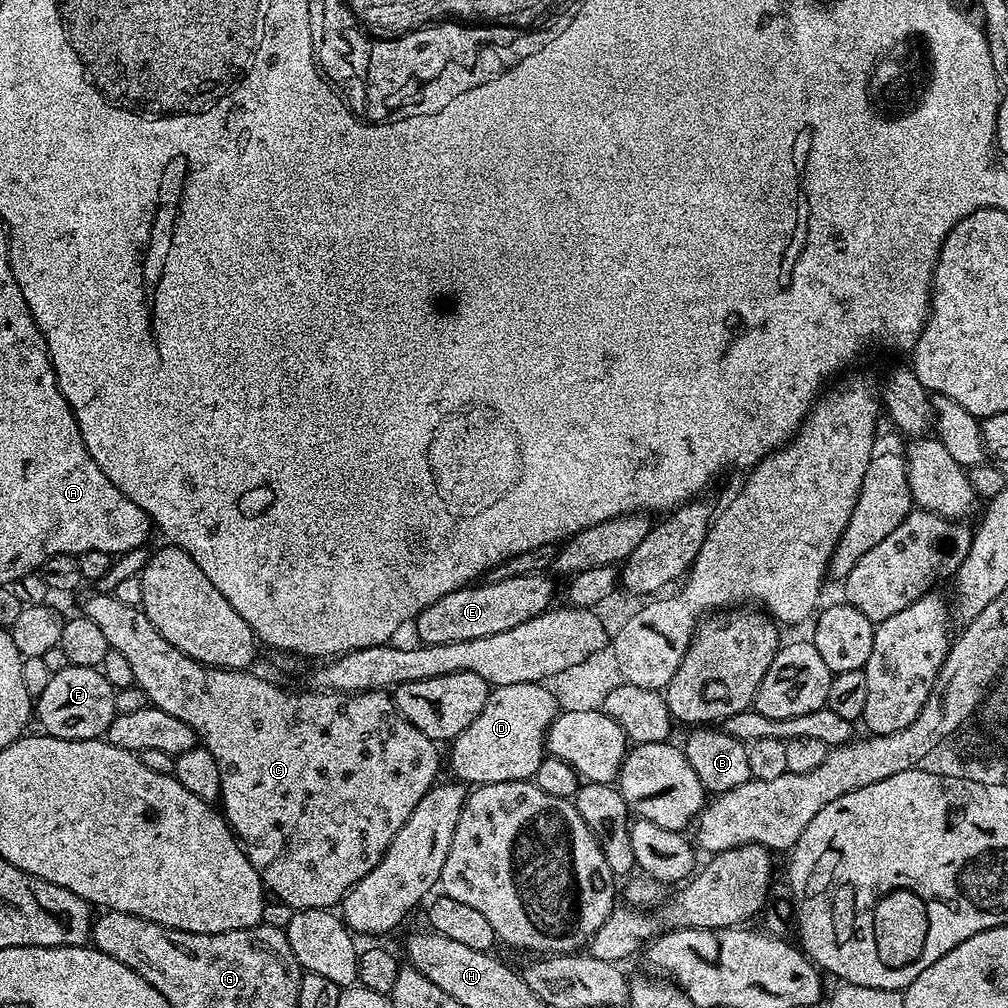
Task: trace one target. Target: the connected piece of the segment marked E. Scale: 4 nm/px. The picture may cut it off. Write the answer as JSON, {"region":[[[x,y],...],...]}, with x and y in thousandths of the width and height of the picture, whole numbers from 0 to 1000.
{"region":[[[534,567],[498,576],[472,577],[442,589],[442,593],[435,593],[411,616],[416,638],[462,637],[466,633],[482,633],[482,629],[498,629],[498,625],[526,617],[526,613],[544,606],[549,598],[552,583],[543,573],[541,568]]]}

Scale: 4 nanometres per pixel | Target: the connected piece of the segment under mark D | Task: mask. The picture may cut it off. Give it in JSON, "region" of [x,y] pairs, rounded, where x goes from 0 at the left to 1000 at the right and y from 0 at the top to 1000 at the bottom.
{"region":[[[539,678],[488,683],[484,695],[466,720],[447,735],[448,766],[464,780],[528,774],[542,749],[544,722],[551,716],[554,699],[547,682]]]}

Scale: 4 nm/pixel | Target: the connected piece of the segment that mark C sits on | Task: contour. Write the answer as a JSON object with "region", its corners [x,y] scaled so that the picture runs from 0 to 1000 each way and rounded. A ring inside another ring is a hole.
{"region":[[[95,587],[84,597],[81,610],[89,613],[89,617],[100,623],[108,643],[117,645],[117,649],[129,657],[133,665],[134,680],[140,683],[147,690],[147,697],[152,702],[165,704],[165,708],[173,708],[173,712],[185,716],[188,724],[195,728],[197,737],[208,748],[212,748],[212,756],[216,756],[216,768],[220,768],[220,784],[218,785],[217,797],[222,798],[220,809],[226,814],[231,825],[234,826],[239,838],[244,842],[246,853],[252,859],[259,874],[267,886],[270,885],[282,897],[287,897],[287,902],[299,901],[324,901],[332,902],[340,894],[341,888],[347,884],[363,867],[367,867],[377,853],[381,852],[389,833],[395,825],[403,819],[407,808],[411,808],[411,802],[415,796],[434,777],[433,769],[437,766],[437,746],[434,735],[429,734],[419,724],[412,722],[395,703],[392,693],[384,686],[380,687],[327,687],[324,685],[305,685],[306,687],[285,687],[258,671],[249,671],[246,665],[232,663],[210,663],[207,659],[198,659],[192,653],[181,649],[177,641],[169,641],[161,629],[145,613],[142,603],[125,601],[117,597],[113,589]]]}

